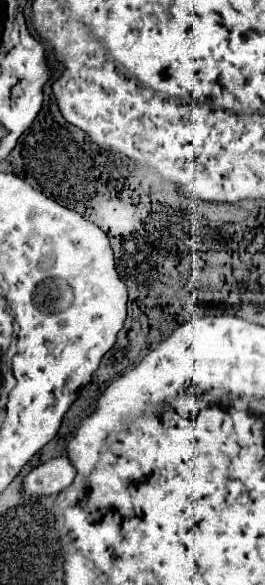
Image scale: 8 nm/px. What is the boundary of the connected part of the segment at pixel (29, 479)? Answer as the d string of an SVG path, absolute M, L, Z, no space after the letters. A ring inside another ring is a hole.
M68 457L50 459L38 467L34 467L22 479L22 493L28 497L44 497L44 495L58 495L74 481L74 467Z

